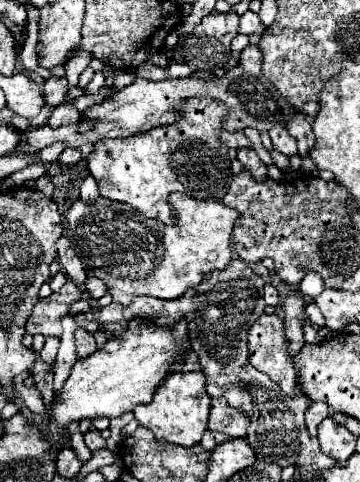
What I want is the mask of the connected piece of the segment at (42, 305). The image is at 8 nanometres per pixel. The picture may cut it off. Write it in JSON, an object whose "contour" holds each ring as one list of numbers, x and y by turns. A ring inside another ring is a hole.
{"contour":[[59,289,55,293,51,293,47,299,41,299,35,305,31,317,27,319,27,333,31,333,31,335,41,333,45,337,61,338,61,319,65,315,69,315,71,301,73,301,71,289,67,289,67,291]]}

